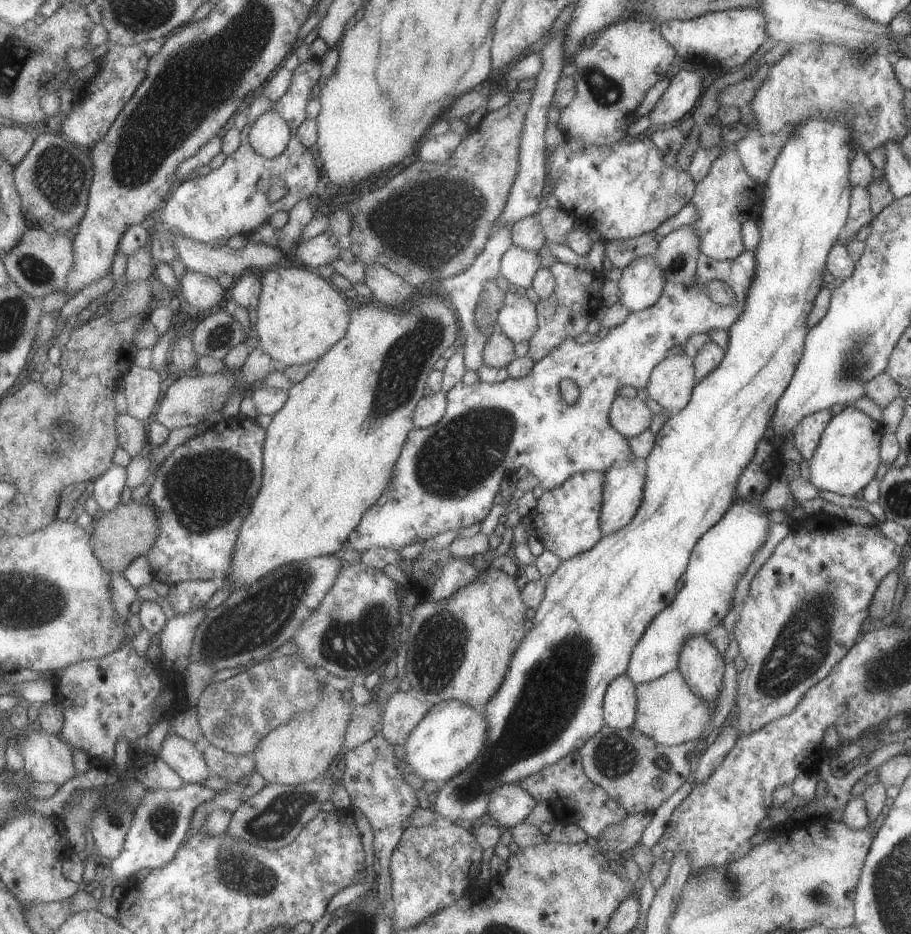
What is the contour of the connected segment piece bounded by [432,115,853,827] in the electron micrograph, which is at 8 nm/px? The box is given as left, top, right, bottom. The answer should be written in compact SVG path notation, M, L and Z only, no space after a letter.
M819 115L810 118L802 125L798 125L788 138L786 145L782 148L778 158L776 158L775 166L770 172L768 181L765 183L762 205L755 216L759 229L759 246L753 253L756 260L756 273L751 283L748 297L746 298L744 311L739 320L734 322L734 325L727 331L729 337L728 350L726 350L724 359L711 374L708 374L705 379L695 385L690 403L683 410L671 413L668 421L662 426L658 434L656 434L655 446L646 458L648 472L644 486L645 497L642 500L641 509L638 510L637 517L630 521L630 524L624 528L612 534L604 535L601 540L594 545L592 550L564 561L563 565L558 569L558 572L546 579L546 600L537 610L537 614L533 620L534 627L529 631L526 640L517 650L513 665L500 692L487 704L485 713L491 724L490 740L482 758L478 759L472 766L469 766L465 772L461 772L458 776L442 783L439 791L432 796L434 804L432 808L436 809L437 813L443 816L443 820L466 824L470 827L476 826L478 819L489 812L490 796L492 796L494 789L508 783L520 783L524 781L525 778L532 777L534 773L540 773L541 770L560 762L565 756L580 751L589 738L592 738L604 728L605 693L610 684L629 669L629 662L632 660L633 650L636 649L638 642L641 641L647 626L654 620L654 617L659 612L662 612L662 610L674 600L678 592L678 586L676 586L676 584L678 584L680 576L686 572L694 545L700 540L701 536L706 534L707 530L710 530L710 527L720 522L726 515L726 512L733 506L736 484L738 484L740 472L752 462L752 458L754 458L754 454L756 454L756 448L765 438L766 432L771 424L771 417L777 410L778 400L788 389L796 373L798 364L802 359L805 339L809 332L808 317L814 308L817 295L825 286L823 276L825 271L827 271L829 251L835 246L835 243L840 240L840 237L843 236L845 225L849 222L848 216L852 188L849 182L849 169L850 158L852 158L852 140L851 127L842 118L828 121Z

